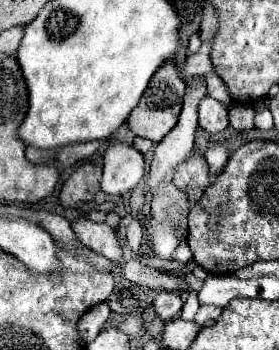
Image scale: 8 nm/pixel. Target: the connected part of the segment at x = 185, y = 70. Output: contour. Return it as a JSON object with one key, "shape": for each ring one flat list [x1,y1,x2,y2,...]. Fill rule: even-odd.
{"shape":[[203,41,201,49,199,49,197,53,189,55,183,65,179,65,179,75,181,75,181,79,195,77,195,75,197,75,197,77,207,75,207,73,213,69,211,59,209,59,209,51,211,51,211,43,209,43,209,41]]}

